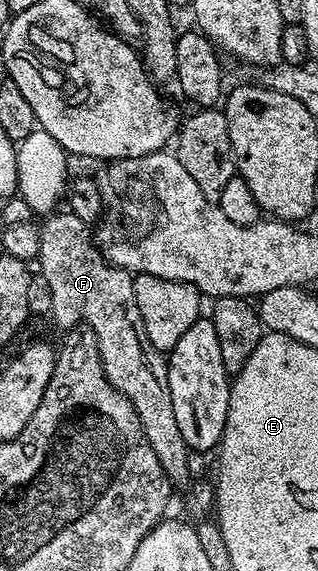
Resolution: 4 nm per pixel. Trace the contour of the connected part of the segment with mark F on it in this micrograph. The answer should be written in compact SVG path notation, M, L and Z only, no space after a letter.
M57 211L42 221L45 222L39 225L41 234L36 264L41 265L41 277L49 288L54 319L65 331L80 324L95 331L97 353L101 356L109 386L133 404L146 442L151 443L151 451L155 451L170 482L180 487L185 481L185 485L190 480L187 469L190 448L183 435L179 435L179 423L175 423L166 354L151 347L147 327L143 327L143 315L139 315L139 303L135 303L134 274L126 269L116 269L106 261L91 240L90 226L74 213Z

